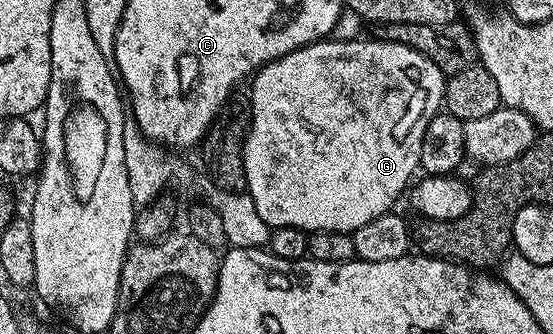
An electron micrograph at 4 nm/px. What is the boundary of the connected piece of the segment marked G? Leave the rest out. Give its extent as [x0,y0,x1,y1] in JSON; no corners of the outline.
[243,36,447,232]

